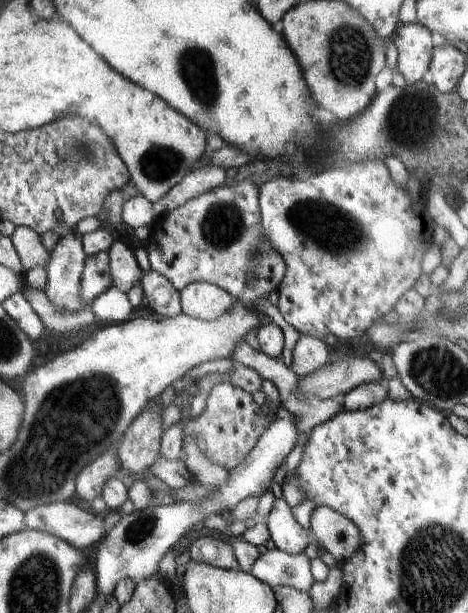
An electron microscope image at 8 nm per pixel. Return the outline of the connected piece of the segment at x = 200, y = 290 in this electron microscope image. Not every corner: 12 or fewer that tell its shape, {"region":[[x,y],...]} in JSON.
{"region":[[208,282],[179,291],[181,313],[216,320],[234,298]]}

